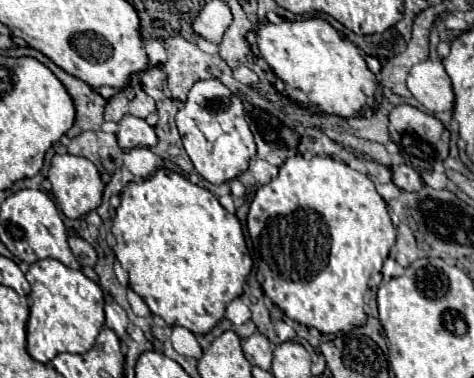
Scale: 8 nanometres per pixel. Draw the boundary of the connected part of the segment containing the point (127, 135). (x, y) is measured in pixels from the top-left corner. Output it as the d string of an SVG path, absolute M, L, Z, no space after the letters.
M124 116L120 120L116 138L118 138L118 146L122 150L130 150L136 146L148 146L150 148L150 146L156 146L156 142L158 142L154 128L136 116Z

